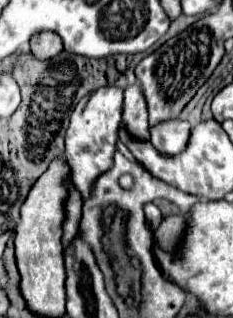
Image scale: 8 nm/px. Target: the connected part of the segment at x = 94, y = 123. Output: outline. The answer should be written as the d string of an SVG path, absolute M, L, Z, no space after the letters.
M101 87L91 93L89 99L81 99L73 109L71 123L65 137L65 157L73 171L73 185L81 193L81 199L87 201L91 197L93 183L113 167L113 155L117 151L119 139L119 111L123 109L123 89L121 87Z

